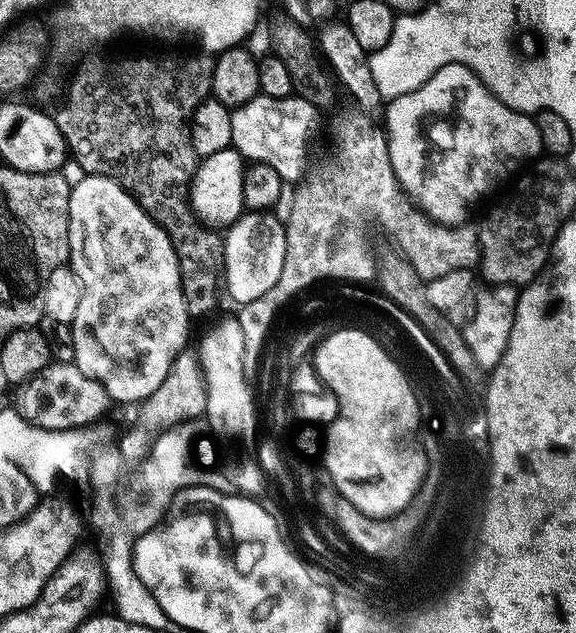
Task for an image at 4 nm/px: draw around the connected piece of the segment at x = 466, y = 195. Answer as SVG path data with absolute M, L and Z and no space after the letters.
M445 65L444 67L440 67L440 71L436 71L436 75L432 75L432 79L428 79L428 83L416 87L416 91L408 91L404 95L393 98L393 100L385 106L384 114L385 113L386 121L384 120L384 128L387 137L388 152L391 156L394 178L398 181L399 187L406 192L406 196L418 206L419 210L425 213L429 220L439 225L463 224L463 222L469 218L466 216L469 215L470 208L472 208L481 197L488 196L501 181L508 180L510 176L513 178L519 170L539 160L544 153L540 131L537 130L535 118L529 113L522 113L518 109L508 107L473 73L472 70L463 65Z

